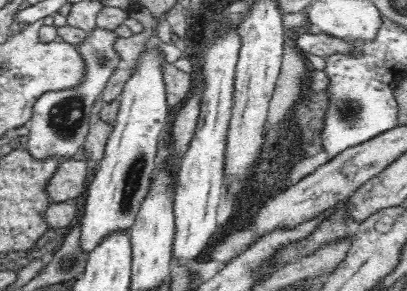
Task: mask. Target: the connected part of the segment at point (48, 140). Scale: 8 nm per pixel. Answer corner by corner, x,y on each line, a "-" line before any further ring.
96,25
88,31
80,44
74,45
84,63
84,76
78,86
64,90
50,90
35,102
32,116
28,122
29,133
27,149
36,158
66,156
70,158
80,150
86,133
90,130
95,102
101,97
112,74
118,69
122,58
117,52
118,32

